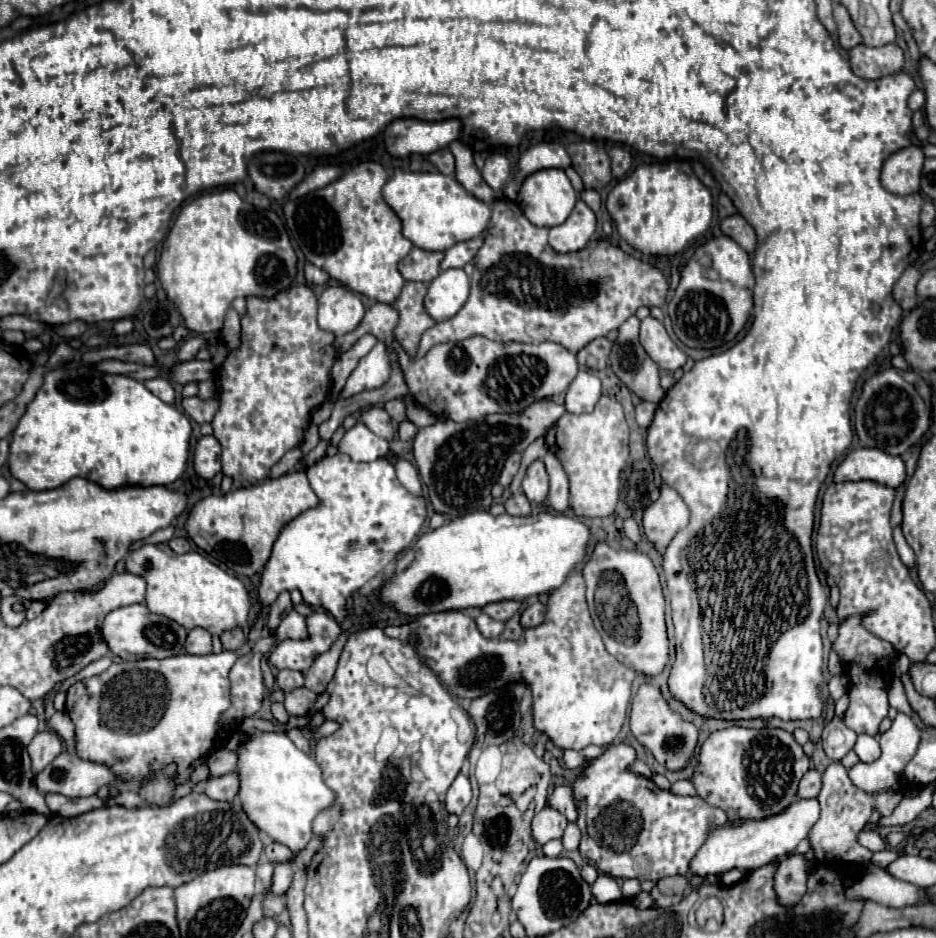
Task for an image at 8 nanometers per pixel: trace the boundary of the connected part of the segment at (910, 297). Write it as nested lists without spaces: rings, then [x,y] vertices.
[[[910,266],[894,284],[894,300],[904,308],[904,312],[910,312],[916,306],[916,284],[920,276],[918,266]]]

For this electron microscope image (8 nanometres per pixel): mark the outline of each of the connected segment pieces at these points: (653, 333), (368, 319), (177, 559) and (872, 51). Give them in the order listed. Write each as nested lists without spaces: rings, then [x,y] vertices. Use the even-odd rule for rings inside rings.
[[[652,316],[640,324],[640,342],[648,356],[664,370],[678,370],[686,362],[686,354],[672,342],[664,324]]]
[[[374,304],[372,308],[366,310],[366,316],[362,318],[360,326],[354,332],[348,332],[346,336],[336,340],[336,346],[340,348],[340,352],[350,350],[364,334],[372,334],[378,340],[382,340],[386,346],[390,346],[392,342],[392,330],[398,322],[398,312],[390,306],[390,304]]]
[[[146,544],[138,548],[136,552],[126,556],[126,570],[130,574],[140,574],[144,576],[148,590],[146,590],[146,606],[150,612],[156,612],[160,616],[166,616],[170,620],[176,620],[180,626],[186,630],[192,628],[206,628],[210,634],[220,636],[226,630],[232,628],[244,628],[248,624],[248,614],[250,614],[250,596],[246,586],[240,582],[236,576],[230,576],[228,572],[206,560],[198,552],[188,552],[182,556],[176,556],[168,544]]]
[[[858,44],[850,50],[850,66],[856,76],[864,80],[878,80],[880,76],[900,72],[904,66],[904,54],[898,44],[886,44],[882,48]]]

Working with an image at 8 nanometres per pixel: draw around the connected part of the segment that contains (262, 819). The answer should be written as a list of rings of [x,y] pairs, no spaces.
[[[232,732],[226,740],[226,746],[222,744],[222,748],[238,754],[238,798],[246,816],[272,840],[298,854],[312,838],[312,820],[316,814],[334,802],[334,794],[322,782],[322,772],[316,760],[298,750],[286,734],[276,732],[254,734],[246,740],[242,740],[238,732]]]

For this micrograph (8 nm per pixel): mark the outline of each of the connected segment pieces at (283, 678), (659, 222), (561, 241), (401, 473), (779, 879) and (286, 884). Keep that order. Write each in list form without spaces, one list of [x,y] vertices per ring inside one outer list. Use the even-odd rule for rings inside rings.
[[[280,670],[276,676],[276,682],[288,682],[288,686],[304,686],[304,676],[298,670]]]
[[[686,160],[638,166],[630,176],[612,188],[606,208],[618,234],[642,254],[654,256],[680,252],[690,240],[704,234],[712,222],[712,196],[694,176],[692,166]]]
[[[578,200],[568,220],[560,226],[550,228],[550,246],[560,254],[578,252],[588,244],[594,230],[596,230],[594,212],[582,200]]]
[[[398,458],[394,462],[394,468],[396,468],[398,480],[402,482],[402,486],[408,492],[412,492],[412,494],[420,494],[422,492],[422,482],[420,482],[420,476],[418,476],[418,470],[416,470],[414,462],[410,462],[406,458]]]
[[[788,856],[780,862],[776,876],[774,876],[774,892],[786,908],[796,906],[804,892],[806,892],[806,878],[808,878],[808,868],[806,868],[804,856]]]
[[[286,860],[286,862],[280,862],[276,864],[274,868],[274,878],[272,878],[272,892],[274,894],[286,894],[286,890],[290,888],[292,884],[292,860]]]

